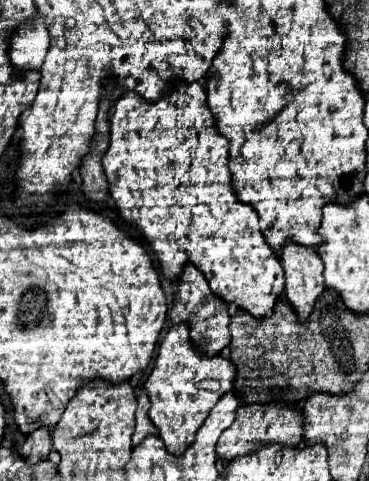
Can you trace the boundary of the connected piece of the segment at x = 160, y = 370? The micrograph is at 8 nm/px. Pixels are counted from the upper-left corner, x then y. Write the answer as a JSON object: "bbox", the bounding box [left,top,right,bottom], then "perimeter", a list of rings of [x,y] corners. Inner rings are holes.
{"bbox":[145,326,235,454],"perimeter":[[[187,326],[169,328],[167,336],[159,344],[153,374],[149,374],[145,388],[151,398],[149,418],[159,428],[159,436],[171,454],[183,454],[185,446],[193,442],[195,432],[201,428],[211,408],[219,402],[223,394],[233,390],[233,380],[235,380],[235,364],[231,360],[225,360],[221,354],[217,356],[203,354],[195,344],[191,344],[191,334]],[[205,378],[219,380],[221,384],[219,390],[209,392],[199,388],[197,384]]]}

